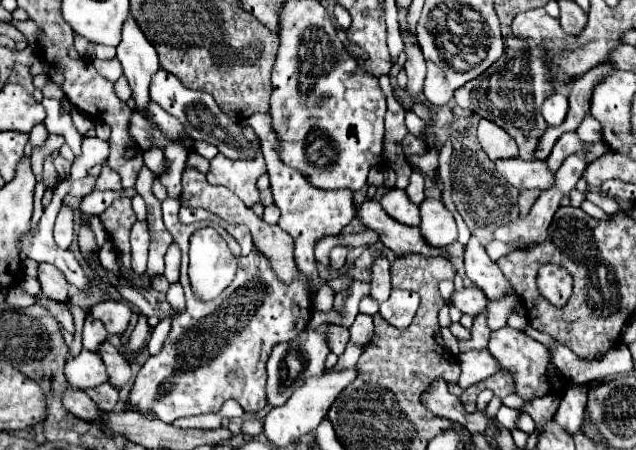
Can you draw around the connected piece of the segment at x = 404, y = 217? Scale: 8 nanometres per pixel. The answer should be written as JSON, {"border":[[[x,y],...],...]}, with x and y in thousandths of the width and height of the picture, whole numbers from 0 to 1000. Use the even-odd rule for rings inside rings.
{"border":[[[615,420],[602,442],[599,442],[599,460],[627,496],[643,500],[643,504],[659,504],[662,482],[659,482],[659,456],[646,451],[637,433],[637,424],[627,420]]]}

